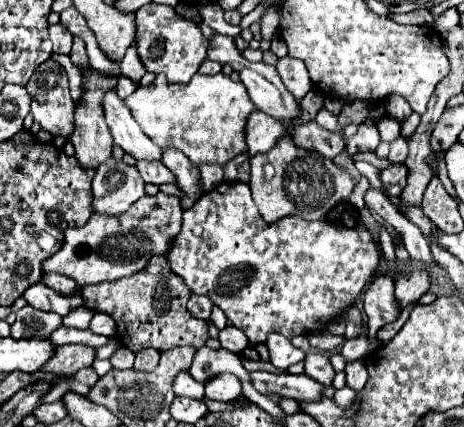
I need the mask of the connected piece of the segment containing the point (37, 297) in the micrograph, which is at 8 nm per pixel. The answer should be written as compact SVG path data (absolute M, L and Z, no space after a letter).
M33 284L31 288L25 290L23 298L37 310L45 310L45 312L55 312L59 316L67 316L71 310L83 306L83 298L81 298L81 288L77 288L71 296L63 296L51 288L47 288L45 284Z

